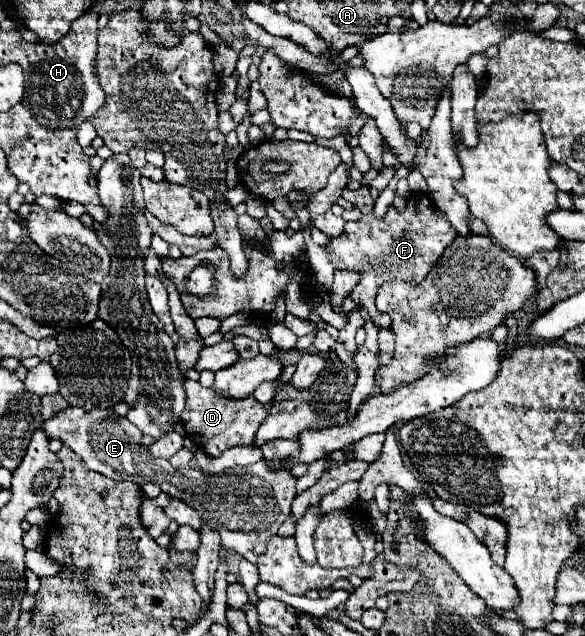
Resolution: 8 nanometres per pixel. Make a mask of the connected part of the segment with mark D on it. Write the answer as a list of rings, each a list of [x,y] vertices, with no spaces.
[[[184,380],[184,390],[186,390],[186,408],[180,420],[190,440],[210,458],[218,458],[228,448],[252,444],[256,430],[260,428],[262,420],[268,414],[266,406],[260,404],[254,396],[240,398],[240,400],[224,398],[216,394],[212,388],[204,388],[198,380]]]

